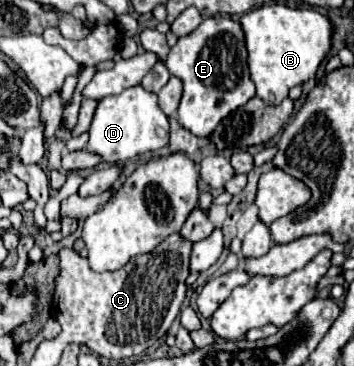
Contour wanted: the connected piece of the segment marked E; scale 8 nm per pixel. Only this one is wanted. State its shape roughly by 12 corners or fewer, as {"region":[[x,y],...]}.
{"region":[[205,18],[169,52],[179,122],[209,136],[255,96],[245,32]]}

